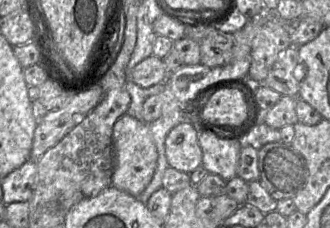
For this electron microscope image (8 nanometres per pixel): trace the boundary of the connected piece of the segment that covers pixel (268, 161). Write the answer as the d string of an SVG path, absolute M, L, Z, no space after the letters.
M282 140L258 149L260 182L276 201L293 199L308 181L308 167L302 154Z

